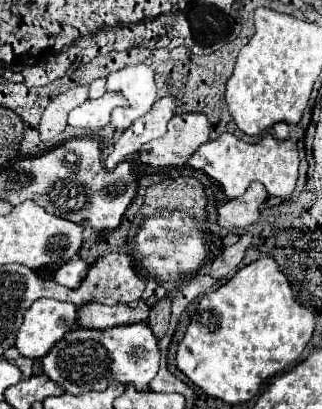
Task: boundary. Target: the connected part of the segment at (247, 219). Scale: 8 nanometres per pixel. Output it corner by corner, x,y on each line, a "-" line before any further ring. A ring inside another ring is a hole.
253,182
247,192
217,210
217,224
221,228
247,228
259,218
259,208
267,200
267,190
263,184

